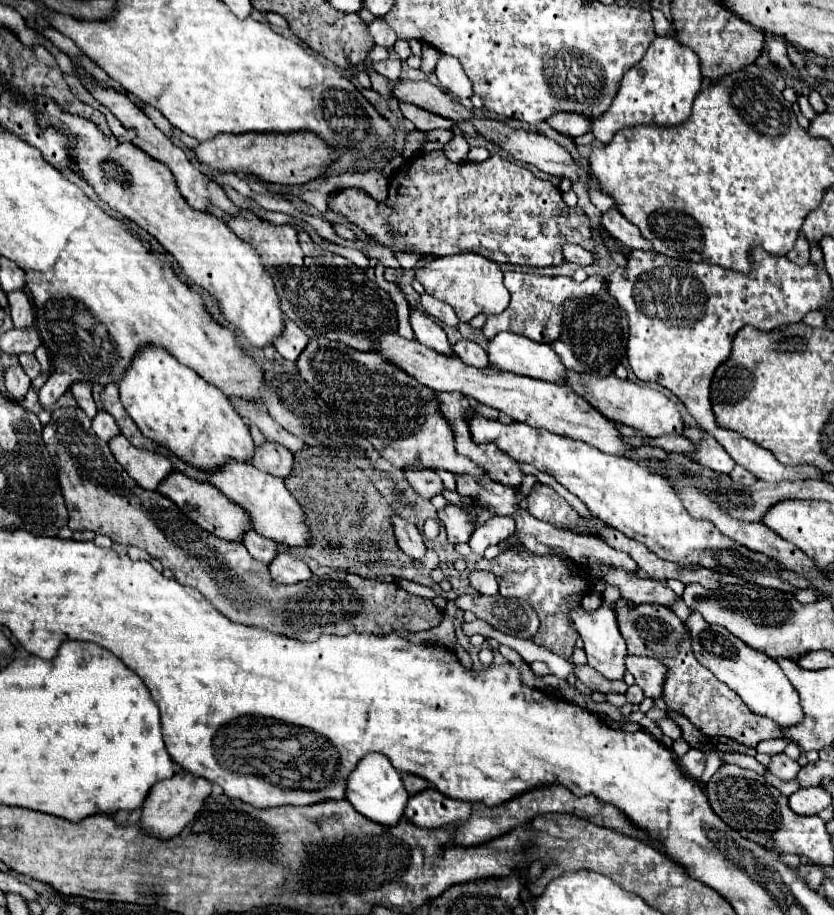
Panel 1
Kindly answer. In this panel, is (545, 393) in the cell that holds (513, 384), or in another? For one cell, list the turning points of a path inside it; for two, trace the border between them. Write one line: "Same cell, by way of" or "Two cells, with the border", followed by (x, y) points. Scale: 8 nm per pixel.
Same cell, by way of (543, 391)

